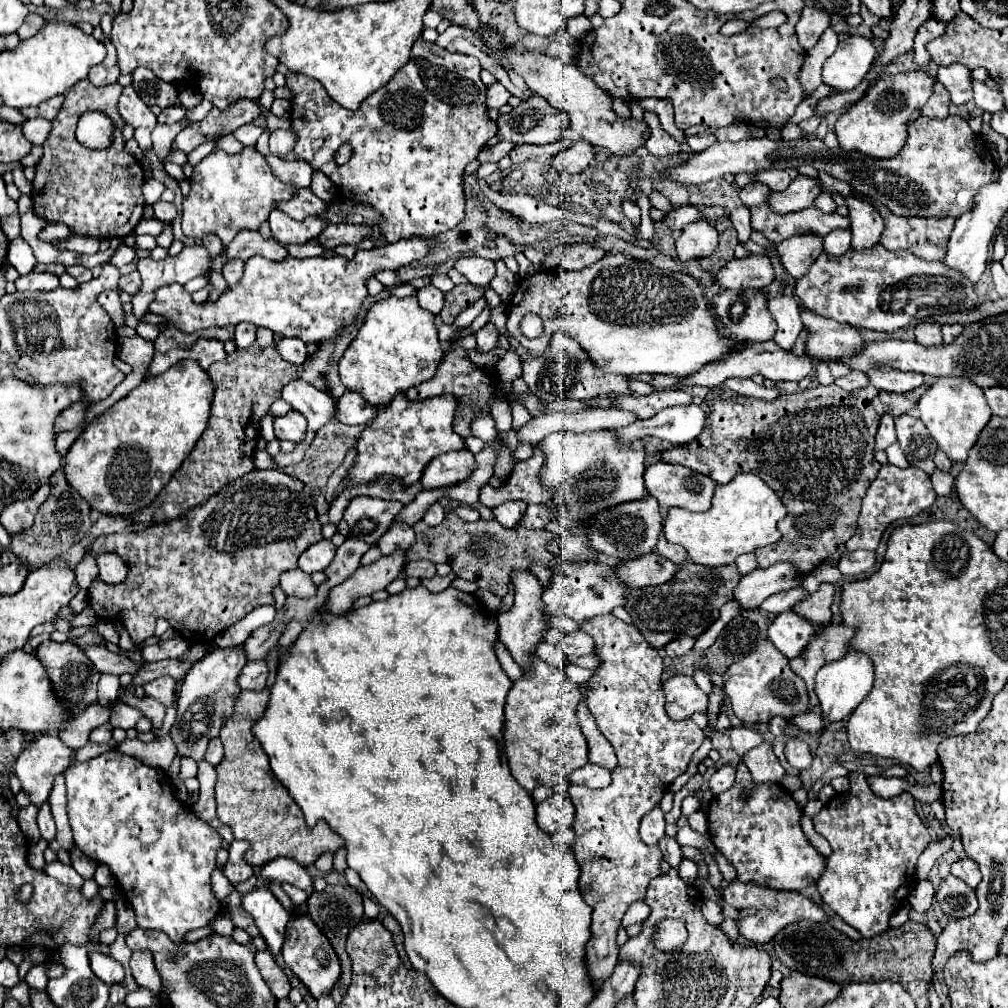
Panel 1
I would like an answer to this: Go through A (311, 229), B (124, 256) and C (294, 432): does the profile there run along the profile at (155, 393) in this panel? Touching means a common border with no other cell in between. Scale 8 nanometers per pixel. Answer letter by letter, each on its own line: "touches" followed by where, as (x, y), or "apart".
A: apart
B: apart
C: apart

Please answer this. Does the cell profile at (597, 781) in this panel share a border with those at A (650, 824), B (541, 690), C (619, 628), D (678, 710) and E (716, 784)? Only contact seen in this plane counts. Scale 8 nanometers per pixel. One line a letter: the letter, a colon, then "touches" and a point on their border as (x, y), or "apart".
A: apart
B: touches (575, 769)
C: touches (593, 788)
D: apart
E: apart

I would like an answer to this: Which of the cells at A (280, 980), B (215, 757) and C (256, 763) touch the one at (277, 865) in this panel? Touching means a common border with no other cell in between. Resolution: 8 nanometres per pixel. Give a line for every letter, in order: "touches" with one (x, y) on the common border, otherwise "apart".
A: apart
B: apart
C: touches (286, 857)

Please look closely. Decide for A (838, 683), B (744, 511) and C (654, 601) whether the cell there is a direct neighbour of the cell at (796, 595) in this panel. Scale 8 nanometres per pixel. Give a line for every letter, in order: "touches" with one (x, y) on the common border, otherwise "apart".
A: apart
B: apart
C: apart

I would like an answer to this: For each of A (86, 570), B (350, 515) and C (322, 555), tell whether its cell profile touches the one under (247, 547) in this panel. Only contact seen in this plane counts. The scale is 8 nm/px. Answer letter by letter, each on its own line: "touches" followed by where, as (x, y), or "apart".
A: touches (92, 582)
B: apart
C: touches (305, 549)

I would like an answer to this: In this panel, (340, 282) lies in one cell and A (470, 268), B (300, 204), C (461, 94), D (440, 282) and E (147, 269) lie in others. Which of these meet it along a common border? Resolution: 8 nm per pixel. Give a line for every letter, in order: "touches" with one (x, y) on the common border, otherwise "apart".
A: apart
B: apart
C: touches (410, 237)
D: apart
E: touches (160, 288)

